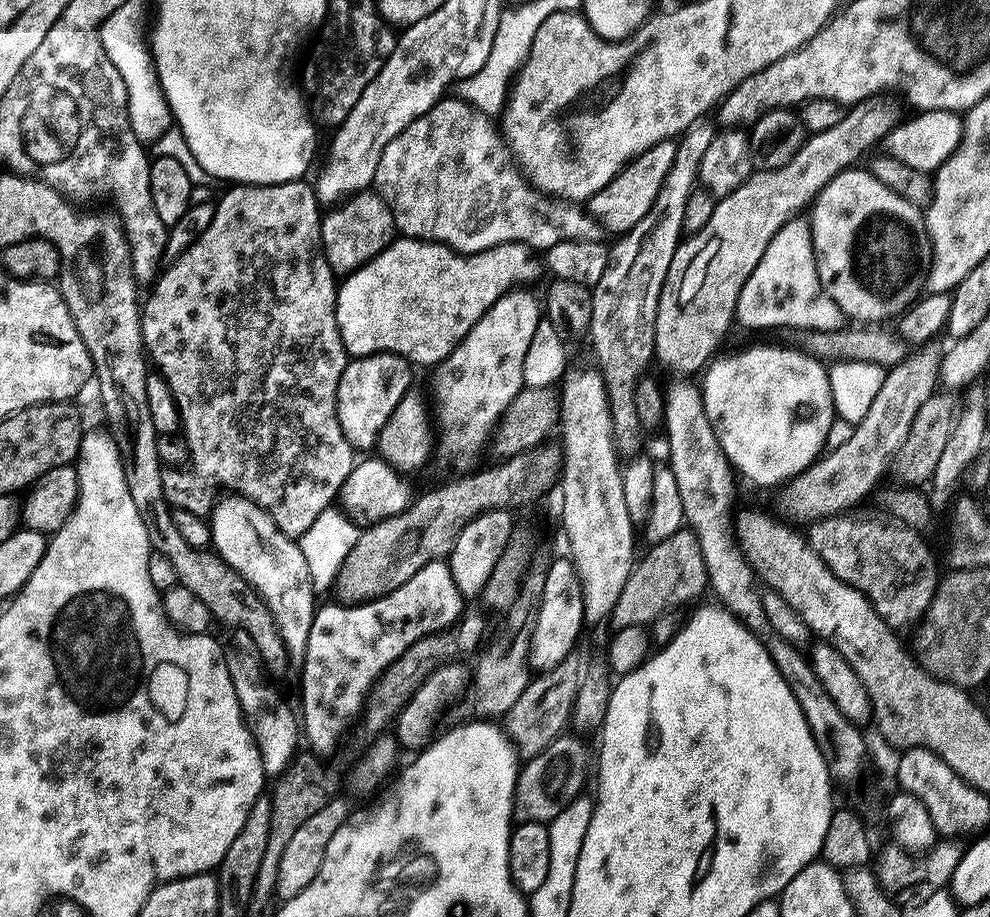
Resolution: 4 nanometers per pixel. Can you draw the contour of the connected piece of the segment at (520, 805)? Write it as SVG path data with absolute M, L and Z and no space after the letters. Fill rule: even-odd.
M562 734L544 752L531 757L528 764L519 769L516 777L516 793L512 796L512 810L515 819L520 822L538 822L549 825L567 806L569 800L585 791L584 780L578 773L572 772L572 764L568 756L584 756L588 748L576 736ZM572 772L572 773L571 773ZM569 775L569 776L568 776Z

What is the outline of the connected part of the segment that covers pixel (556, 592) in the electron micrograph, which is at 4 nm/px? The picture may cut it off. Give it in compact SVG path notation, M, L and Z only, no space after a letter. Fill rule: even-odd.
M553 559L548 565L546 586L542 589L542 602L536 610L536 620L532 623L532 637L528 651L529 665L537 673L548 672L566 654L570 654L577 647L576 639L580 636L580 627L585 627L584 599L580 589L580 579L571 559Z

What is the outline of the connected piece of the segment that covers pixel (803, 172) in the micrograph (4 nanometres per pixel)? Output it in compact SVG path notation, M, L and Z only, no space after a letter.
M857 105L849 109L838 124L809 135L799 151L794 154L784 167L773 171L753 171L746 182L730 193L721 197L715 206L706 226L691 233L684 242L677 245L670 266L663 282L662 294L659 295L658 310L655 316L655 361L668 362L670 371L676 374L699 373L716 354L720 340L725 336L730 324L734 322L737 300L742 286L749 280L750 274L757 268L758 262L765 256L770 242L777 233L795 219L804 206L809 205L838 173L855 165L857 160L876 142L880 143L893 129L893 114L886 108L870 108Z

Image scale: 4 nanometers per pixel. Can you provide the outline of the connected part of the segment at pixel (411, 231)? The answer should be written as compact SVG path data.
M457 98L457 100L448 99L440 99L426 114L422 114L414 122L410 122L410 126L406 126L406 130L402 130L402 134L395 136L390 142L390 146L386 146L386 150L382 150L382 158L378 162L378 170L376 171L374 190L384 199L386 206L390 206L390 214L396 223L397 233L413 240L431 240L433 244L445 244L453 252L461 254L484 252L495 244L527 244L533 250L539 250L539 248L540 250L546 250L563 240L601 239L602 229L600 225L588 215L583 207L563 198L550 196L530 183L516 157L513 156L511 148L508 147L508 142L504 139L501 129L497 125L495 128L488 121L491 120L489 113L478 111L463 98Z

